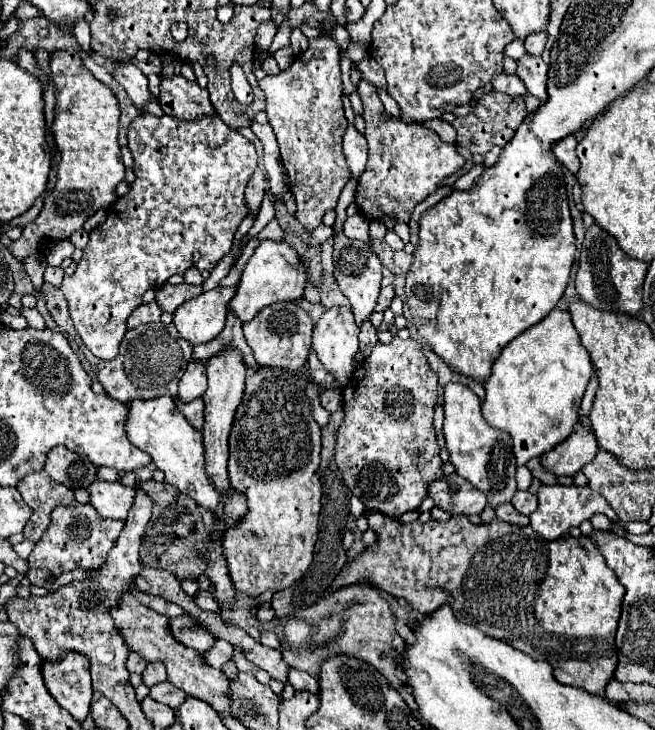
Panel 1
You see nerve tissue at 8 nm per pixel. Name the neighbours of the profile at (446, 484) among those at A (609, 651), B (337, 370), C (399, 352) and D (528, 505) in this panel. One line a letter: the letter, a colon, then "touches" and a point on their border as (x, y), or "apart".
A: touches (460, 514)
B: apart
C: touches (430, 482)
D: apart

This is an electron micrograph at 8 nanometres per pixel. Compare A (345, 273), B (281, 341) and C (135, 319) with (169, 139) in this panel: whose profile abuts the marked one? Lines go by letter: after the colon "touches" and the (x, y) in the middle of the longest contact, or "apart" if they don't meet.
A: apart
B: apart
C: touches (130, 314)

